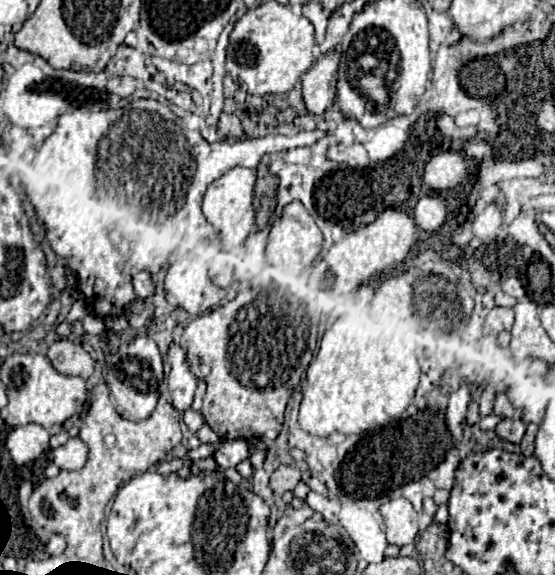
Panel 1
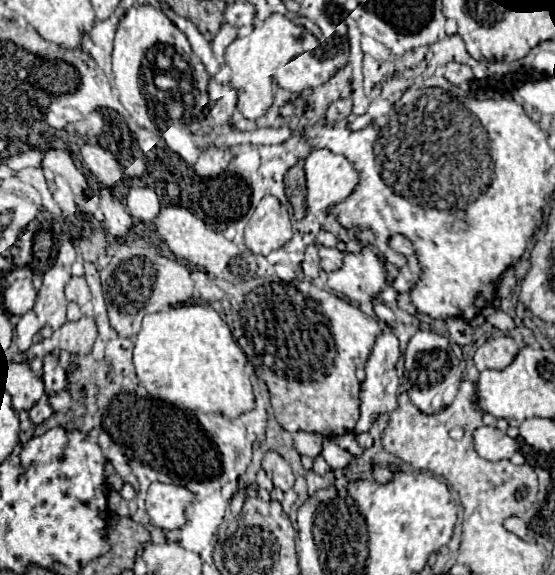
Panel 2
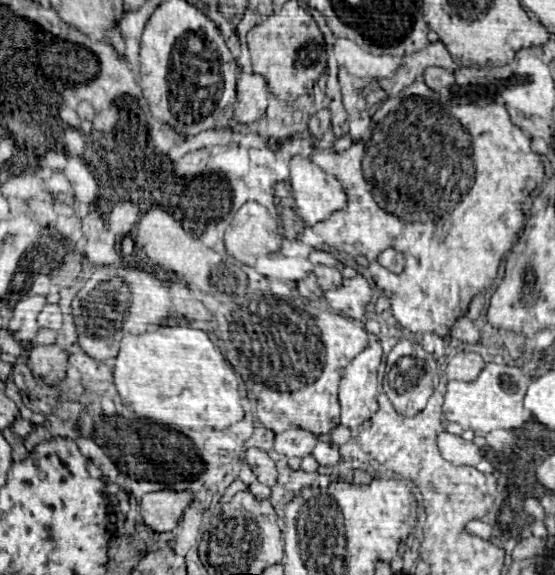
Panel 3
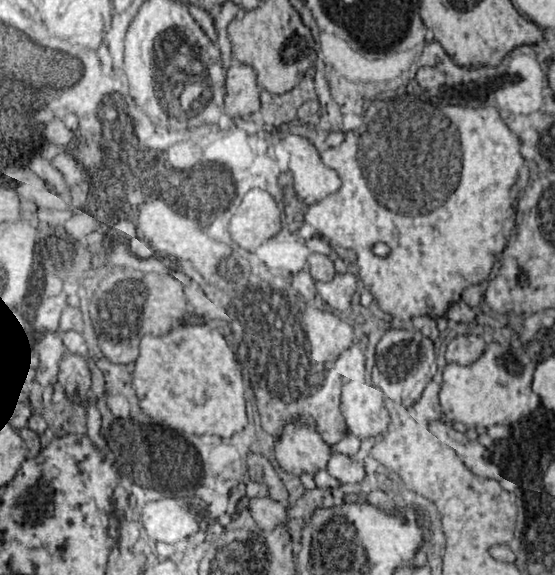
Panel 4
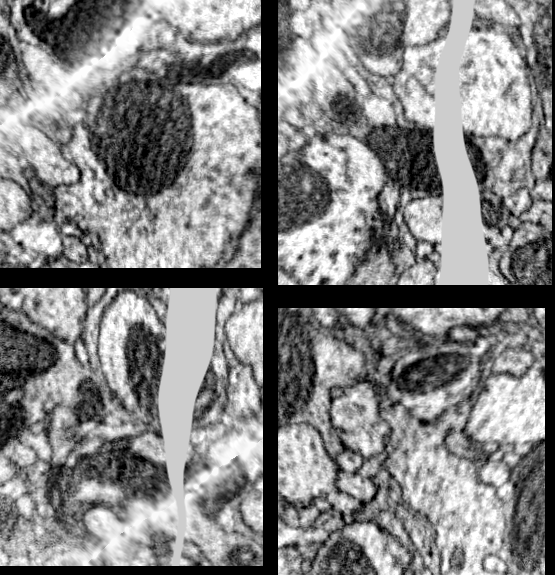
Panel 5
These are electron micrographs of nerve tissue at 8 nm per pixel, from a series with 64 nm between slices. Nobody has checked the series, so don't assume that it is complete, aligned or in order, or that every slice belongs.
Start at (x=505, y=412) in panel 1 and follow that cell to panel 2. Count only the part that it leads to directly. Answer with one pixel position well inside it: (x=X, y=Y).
(x=55, y=377)

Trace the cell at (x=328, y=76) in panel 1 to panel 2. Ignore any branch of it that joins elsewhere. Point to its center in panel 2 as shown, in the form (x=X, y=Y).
(x=256, y=89)

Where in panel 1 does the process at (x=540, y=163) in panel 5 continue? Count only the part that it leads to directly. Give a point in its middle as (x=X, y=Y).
(x=286, y=478)

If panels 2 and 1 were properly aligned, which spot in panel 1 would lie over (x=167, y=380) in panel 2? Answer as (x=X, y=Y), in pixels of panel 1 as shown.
(x=385, y=401)

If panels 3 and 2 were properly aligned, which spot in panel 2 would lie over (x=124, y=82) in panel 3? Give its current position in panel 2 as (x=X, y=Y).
(x=101, y=93)

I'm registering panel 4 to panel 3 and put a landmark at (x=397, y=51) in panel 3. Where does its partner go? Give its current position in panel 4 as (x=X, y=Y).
(x=392, y=49)

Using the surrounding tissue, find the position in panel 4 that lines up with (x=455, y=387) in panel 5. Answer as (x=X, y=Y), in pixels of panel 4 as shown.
(x=419, y=369)

